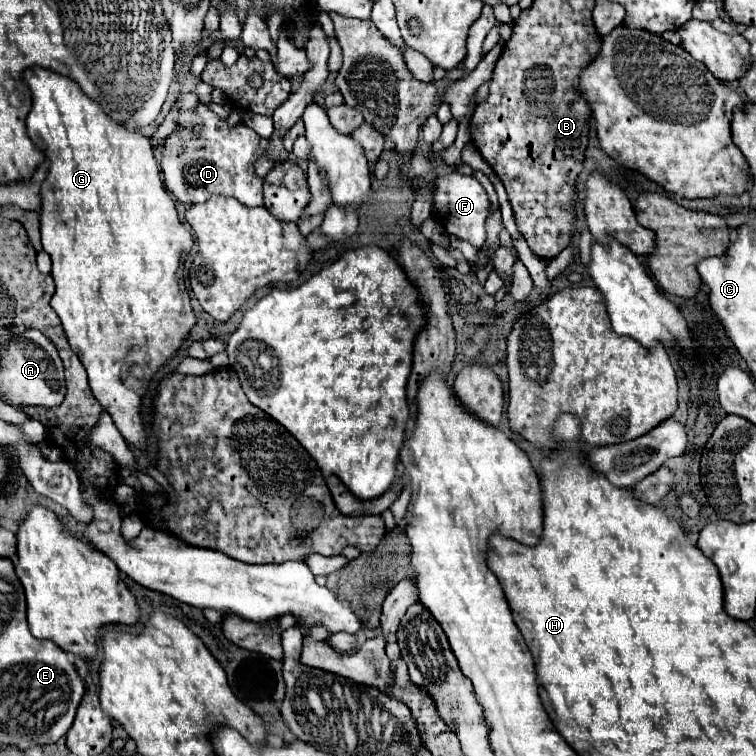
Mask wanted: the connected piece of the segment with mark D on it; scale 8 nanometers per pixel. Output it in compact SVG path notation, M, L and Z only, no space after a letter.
M203 103L193 111L199 117L199 129L177 127L165 139L161 149L161 169L167 191L185 205L205 203L209 195L233 195L249 207L263 205L265 179L255 173L255 159L261 151L263 139L243 123L231 127Z

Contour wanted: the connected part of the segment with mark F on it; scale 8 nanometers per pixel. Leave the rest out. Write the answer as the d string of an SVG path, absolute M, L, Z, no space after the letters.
M441 171L435 179L435 219L443 223L447 233L453 233L465 241L469 241L473 247L481 249L487 241L485 221L489 217L489 197L481 183L473 175L461 175L453 171Z

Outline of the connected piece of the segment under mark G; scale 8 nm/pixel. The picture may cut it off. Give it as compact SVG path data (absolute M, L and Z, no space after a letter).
M29 67L23 71L23 81L31 91L31 111L25 119L27 125L27 135L29 139L43 151L43 155L49 159L49 169L47 169L47 177L41 183L41 243L43 243L43 251L49 253L49 257L53 259L53 269L51 269L51 277L55 281L55 295L51 299L51 307L53 311L59 315L65 335L69 339L71 349L77 353L77 357L81 359L87 375L89 375L89 387L93 391L93 395L97 397L97 401L101 403L101 407L111 415L113 423L117 425L119 433L133 443L139 449L145 449L145 431L141 425L141 417L139 417L139 407L141 407L141 397L147 389L147 383L151 381L153 373L179 349L179 345L183 343L183 339L189 335L191 327L195 325L195 315L189 303L189 295L185 291L184 284L184 266L182 262L183 253L189 251L193 247L193 237L191 233L183 227L183 223L179 221L177 209L173 199L167 195L163 181L161 181L161 171L155 159L155 149L149 141L149 137L145 137L141 131L129 129L123 123L113 121L109 115L105 115L105 111L101 111L99 103L93 103L91 97L87 97L79 83L75 79L69 79L69 75L61 75L55 71L49 71L45 67Z

